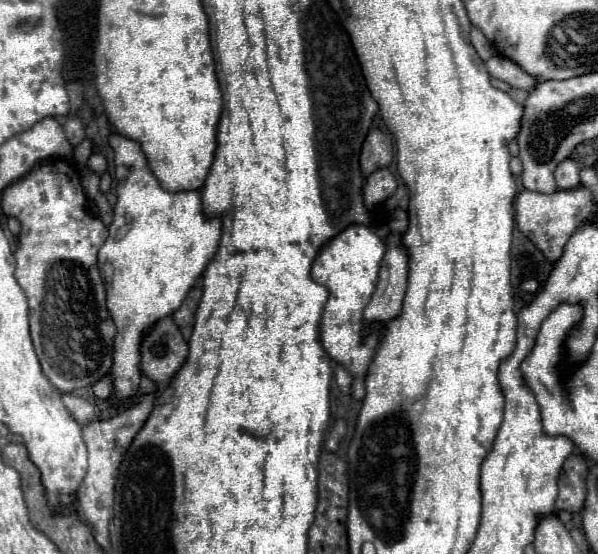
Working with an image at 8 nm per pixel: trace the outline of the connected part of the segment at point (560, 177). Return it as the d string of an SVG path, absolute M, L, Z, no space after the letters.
M565 159L555 169L555 181L559 189L575 189L579 187L579 167L573 159Z

